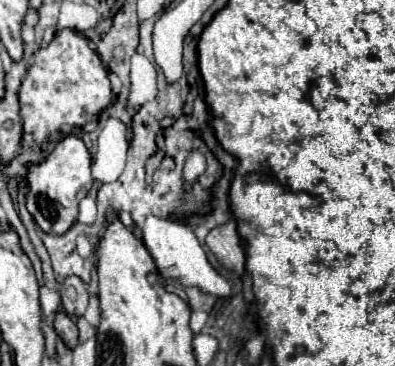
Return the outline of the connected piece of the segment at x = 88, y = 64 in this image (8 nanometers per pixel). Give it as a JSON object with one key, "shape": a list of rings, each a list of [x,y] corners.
{"shape":[[[63,29],[47,47],[35,53],[19,89],[23,133],[29,133],[39,145],[49,141],[53,133],[59,133],[63,125],[87,125],[111,103],[113,91],[103,61],[87,45],[87,39],[73,29]]]}

